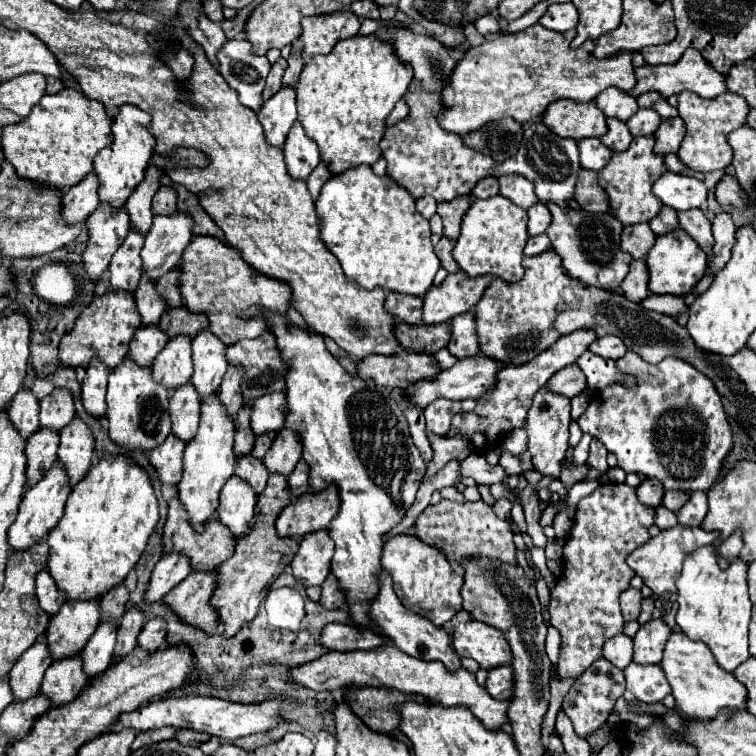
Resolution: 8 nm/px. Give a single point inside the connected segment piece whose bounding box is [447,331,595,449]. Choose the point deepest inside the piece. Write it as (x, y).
(503, 408)

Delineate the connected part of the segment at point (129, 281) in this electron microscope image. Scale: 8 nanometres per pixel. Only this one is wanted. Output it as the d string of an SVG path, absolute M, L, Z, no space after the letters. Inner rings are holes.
M129 229L127 239L117 249L111 259L111 287L113 291L123 289L133 293L137 289L141 277L141 243L145 243L145 235L141 231Z

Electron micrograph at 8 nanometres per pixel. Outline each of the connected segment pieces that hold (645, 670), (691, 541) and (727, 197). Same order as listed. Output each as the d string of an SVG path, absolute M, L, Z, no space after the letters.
M631 663L629 667L625 667L625 679L627 679L627 689L641 703L657 703L663 701L667 693L671 693L665 673L661 671L659 665Z
M659 505L655 509L655 525L659 529L663 529L657 537L649 539L645 545L637 547L629 557L627 557L627 565L643 579L643 583L655 593L655 595L663 595L663 593L675 593L675 581L681 575L681 567L683 561L693 555L693 551L697 551L703 545L711 545L717 541L717 533L715 531L705 531L701 527L685 527L685 525L677 525L677 515L673 511L669 511L667 507Z
M731 175L721 177L715 195L717 195L717 201L721 205L735 205L735 207L745 207L747 205L745 197L741 195L741 187L739 187L737 179L731 177Z

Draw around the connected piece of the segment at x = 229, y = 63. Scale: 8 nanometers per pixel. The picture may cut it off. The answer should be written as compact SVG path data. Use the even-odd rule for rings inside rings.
M227 41L217 53L217 59L221 75L229 87L237 91L239 101L253 111L259 111L263 105L265 77L271 67L267 57L255 55L249 41Z

